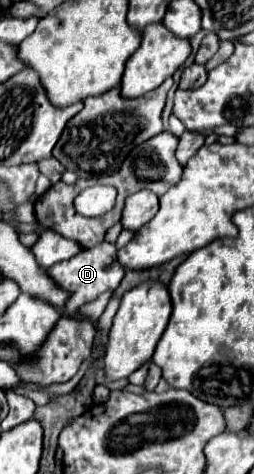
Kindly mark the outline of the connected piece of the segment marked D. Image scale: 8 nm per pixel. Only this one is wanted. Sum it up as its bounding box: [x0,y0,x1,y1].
[47,241,125,315]

